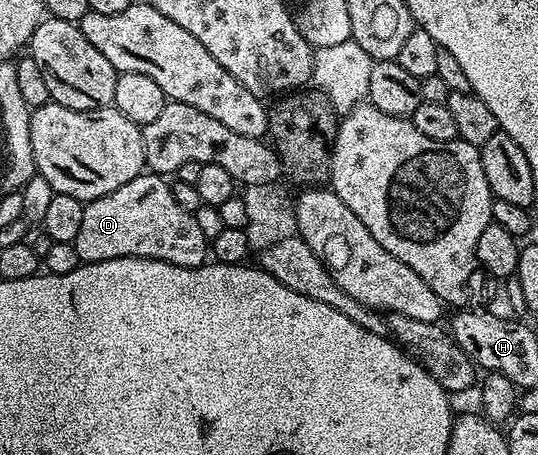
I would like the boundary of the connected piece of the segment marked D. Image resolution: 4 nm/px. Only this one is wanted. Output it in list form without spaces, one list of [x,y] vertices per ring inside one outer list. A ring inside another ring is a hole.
[[[161,174],[136,176],[131,178],[131,182],[123,182],[119,190],[111,190],[111,194],[103,194],[88,201],[83,210],[81,229],[79,234],[75,234],[73,245],[81,261],[87,264],[134,256],[171,262],[175,266],[197,268],[207,260],[207,241],[203,238],[203,230],[199,230],[199,222],[195,222],[192,212],[183,210],[183,206],[175,202],[172,183]]]

